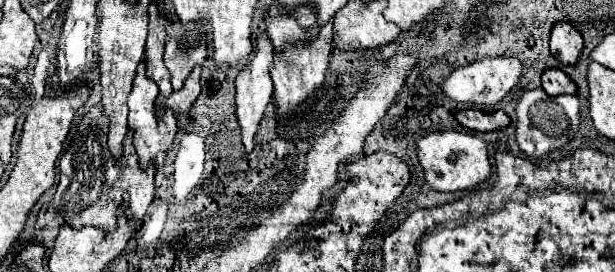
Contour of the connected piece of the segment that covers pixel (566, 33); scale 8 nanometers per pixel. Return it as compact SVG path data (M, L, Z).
M556 23L550 35L550 53L562 65L576 65L584 49L582 35L570 23Z

